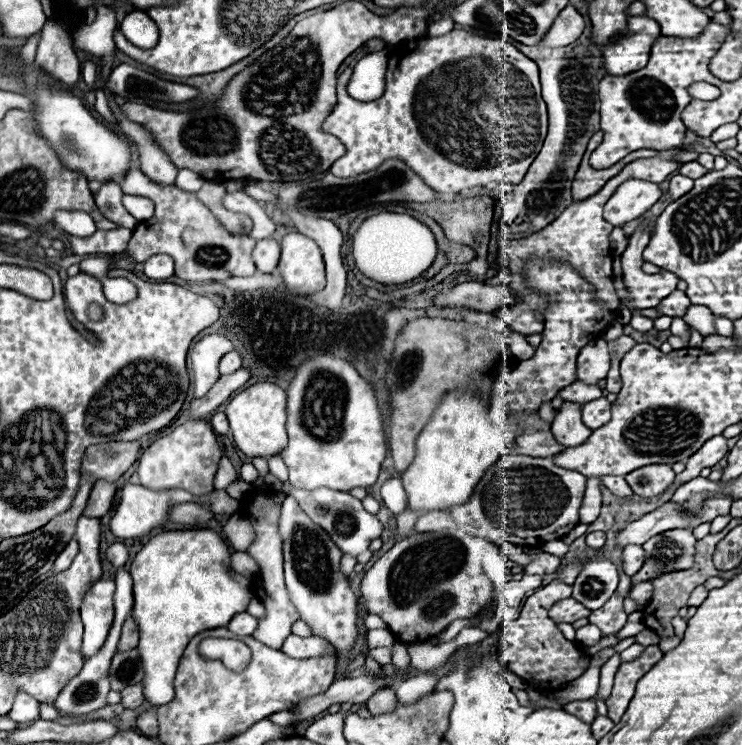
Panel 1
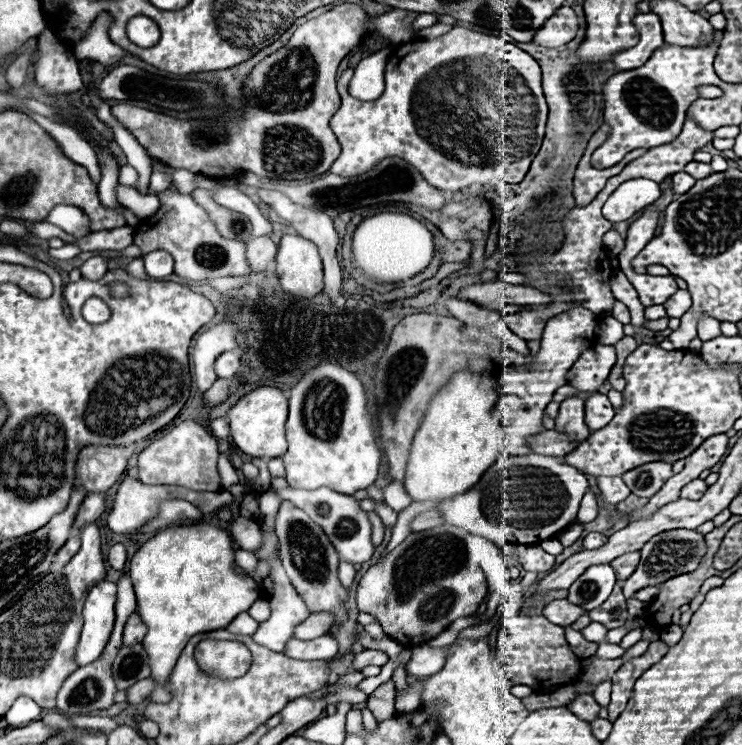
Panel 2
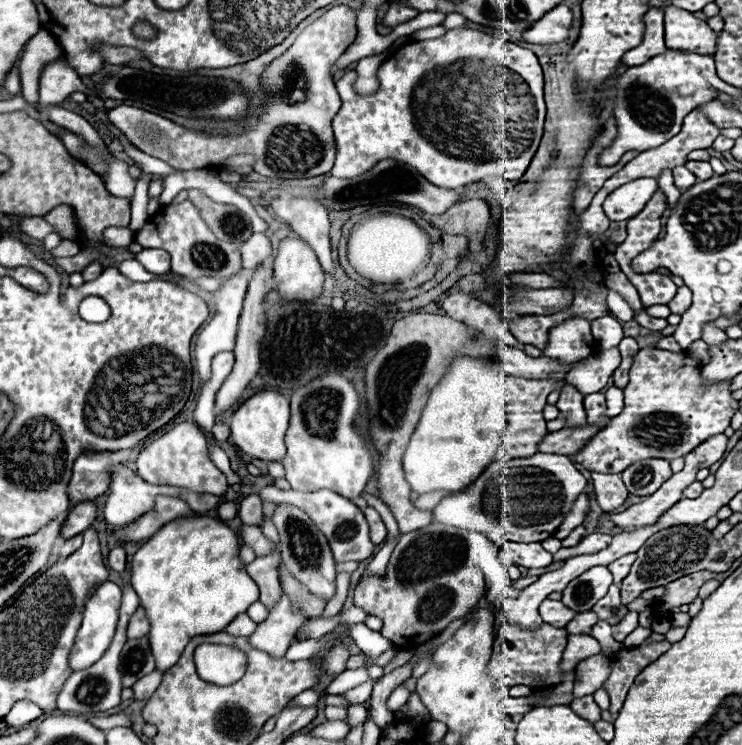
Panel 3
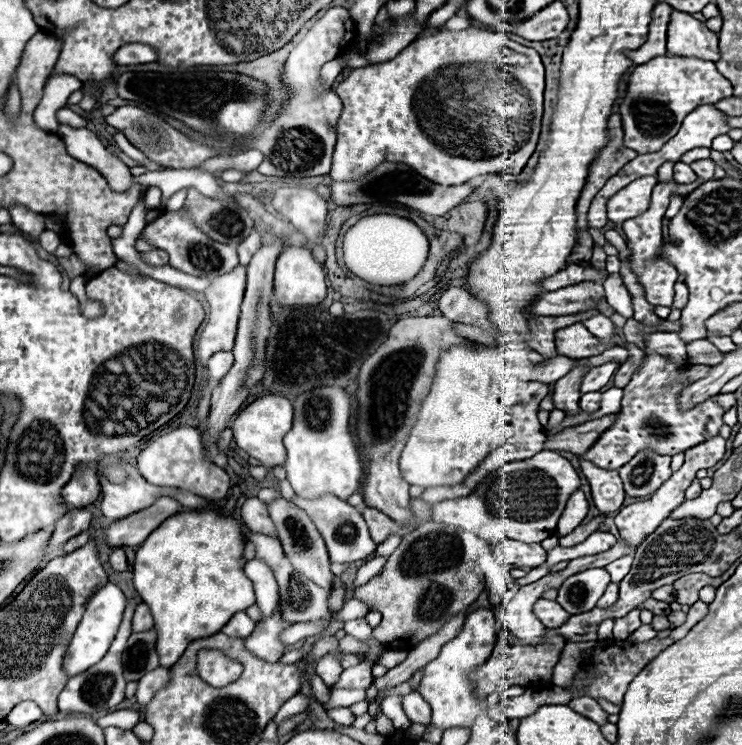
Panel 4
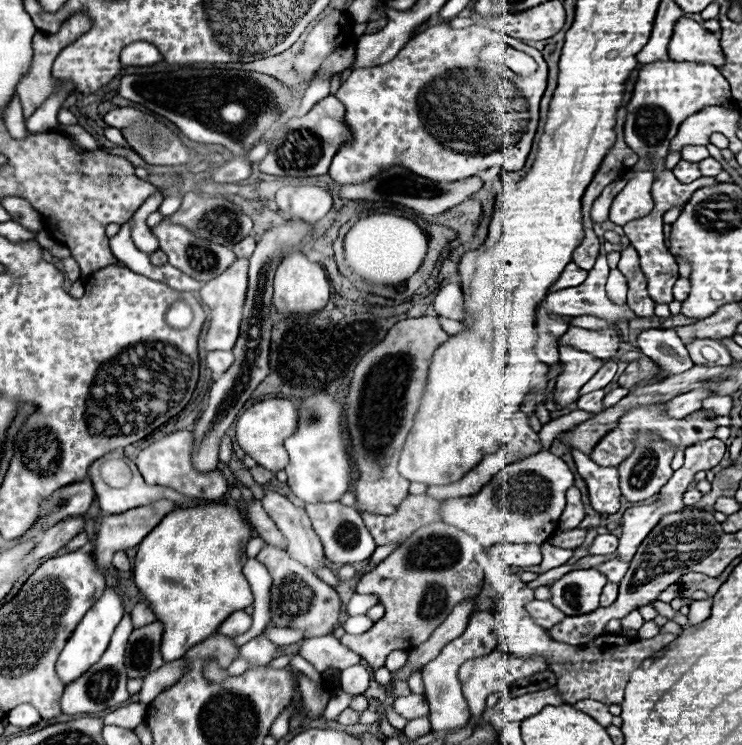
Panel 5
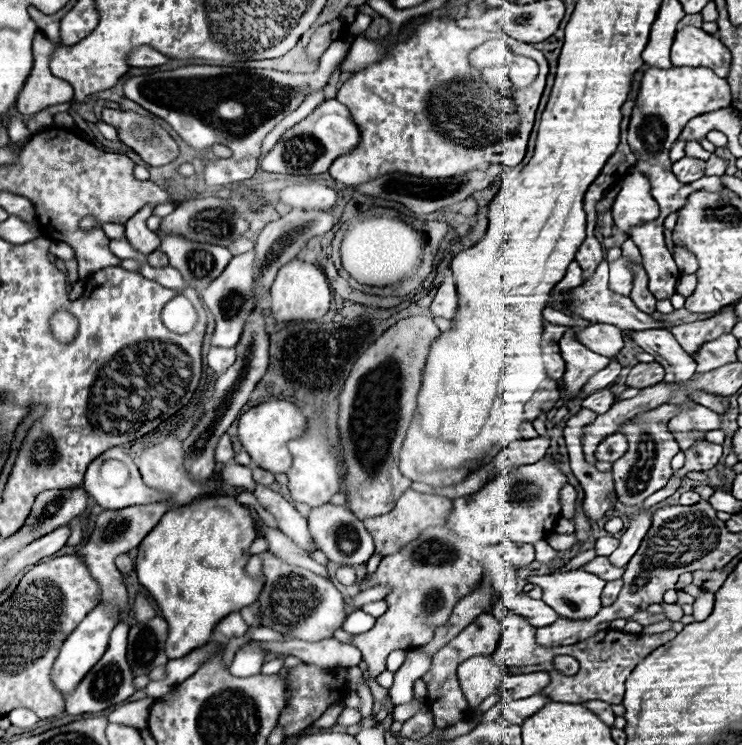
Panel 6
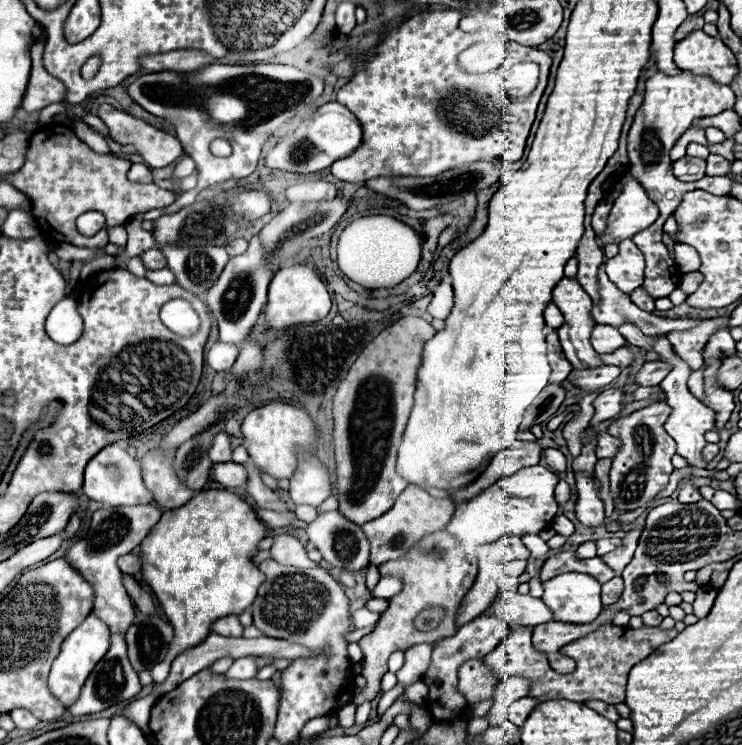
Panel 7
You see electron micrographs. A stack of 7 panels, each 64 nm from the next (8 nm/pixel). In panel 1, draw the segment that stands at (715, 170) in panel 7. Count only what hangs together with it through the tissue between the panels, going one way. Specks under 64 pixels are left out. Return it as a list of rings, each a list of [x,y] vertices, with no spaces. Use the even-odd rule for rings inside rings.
[[[686,162],[686,164],[680,166],[680,174],[682,174],[682,176],[688,176],[688,178],[692,178],[692,180],[696,180],[698,176],[704,176],[706,172],[708,172],[708,170],[702,168],[698,162]]]

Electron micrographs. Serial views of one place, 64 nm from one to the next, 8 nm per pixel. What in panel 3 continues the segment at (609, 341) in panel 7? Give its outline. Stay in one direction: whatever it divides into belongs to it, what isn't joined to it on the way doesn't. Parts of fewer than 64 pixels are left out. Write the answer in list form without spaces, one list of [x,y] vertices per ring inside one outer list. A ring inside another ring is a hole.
[[[570,318],[548,330],[548,344],[542,356],[558,360],[560,364],[574,364],[594,348],[596,340],[590,332],[590,322],[586,318]]]

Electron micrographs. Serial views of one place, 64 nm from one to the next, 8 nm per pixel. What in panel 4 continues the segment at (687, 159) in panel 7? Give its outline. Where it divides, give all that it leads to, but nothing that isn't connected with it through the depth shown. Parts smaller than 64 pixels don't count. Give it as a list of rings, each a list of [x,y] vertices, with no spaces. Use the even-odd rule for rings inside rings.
[[[678,162],[678,164],[674,164],[674,180],[678,184],[690,184],[696,180],[696,172],[688,164]]]

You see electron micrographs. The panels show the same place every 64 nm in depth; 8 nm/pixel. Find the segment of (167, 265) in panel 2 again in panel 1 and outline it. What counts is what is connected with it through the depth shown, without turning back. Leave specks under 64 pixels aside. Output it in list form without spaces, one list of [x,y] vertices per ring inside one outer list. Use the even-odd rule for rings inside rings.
[[[162,254],[150,256],[144,262],[144,274],[154,280],[166,280],[174,276],[174,262],[170,260],[170,256],[162,256]]]

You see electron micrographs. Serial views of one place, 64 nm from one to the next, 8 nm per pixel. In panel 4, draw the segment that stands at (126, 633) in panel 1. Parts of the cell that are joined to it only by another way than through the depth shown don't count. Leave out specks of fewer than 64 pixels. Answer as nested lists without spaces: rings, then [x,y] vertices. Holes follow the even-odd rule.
[[[138,604],[136,606],[136,612],[134,612],[134,618],[132,618],[132,632],[146,632],[154,626],[154,620],[152,620],[152,614],[148,610],[146,604]]]

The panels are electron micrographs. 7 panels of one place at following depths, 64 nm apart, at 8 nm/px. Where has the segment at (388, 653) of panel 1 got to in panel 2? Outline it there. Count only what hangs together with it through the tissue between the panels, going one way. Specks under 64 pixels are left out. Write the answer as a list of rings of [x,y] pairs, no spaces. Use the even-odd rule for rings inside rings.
[[[364,650],[364,652],[360,652],[360,654],[354,656],[354,668],[356,670],[362,670],[368,664],[382,667],[388,660],[390,658],[386,652],[380,652],[380,650]]]

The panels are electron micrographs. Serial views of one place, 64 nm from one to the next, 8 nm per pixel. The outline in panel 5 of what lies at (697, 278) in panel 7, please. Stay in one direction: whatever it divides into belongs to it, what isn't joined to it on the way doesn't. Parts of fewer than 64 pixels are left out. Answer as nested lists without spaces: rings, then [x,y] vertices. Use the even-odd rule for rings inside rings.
[[[680,278],[680,280],[674,284],[674,300],[684,302],[684,300],[688,298],[688,292],[690,292],[690,280],[688,280],[688,278]]]

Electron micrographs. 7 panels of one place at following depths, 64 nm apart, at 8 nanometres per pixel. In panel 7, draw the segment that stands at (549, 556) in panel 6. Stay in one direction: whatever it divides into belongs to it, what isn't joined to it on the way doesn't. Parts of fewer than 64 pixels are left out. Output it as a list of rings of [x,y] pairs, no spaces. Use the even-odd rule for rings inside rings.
[[[526,536],[524,544],[528,546],[528,550],[532,552],[532,556],[534,556],[534,558],[540,558],[540,556],[548,556],[548,552],[550,552],[548,544],[546,544],[542,538],[538,538],[538,536]]]

